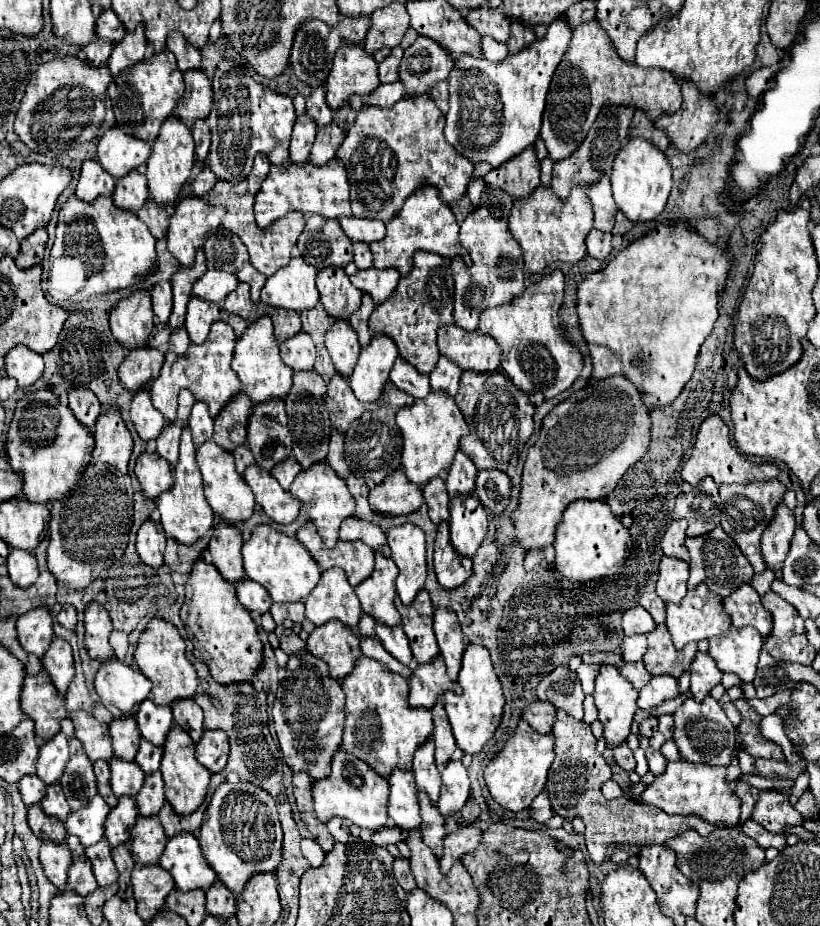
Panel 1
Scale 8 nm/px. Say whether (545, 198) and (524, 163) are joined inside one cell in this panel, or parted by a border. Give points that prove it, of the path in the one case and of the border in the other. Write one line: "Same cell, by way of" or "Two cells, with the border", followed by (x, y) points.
Two cells, with the border (514, 200), (520, 199), (521, 197), (526, 197), (529, 193), (532, 193), (540, 184)

